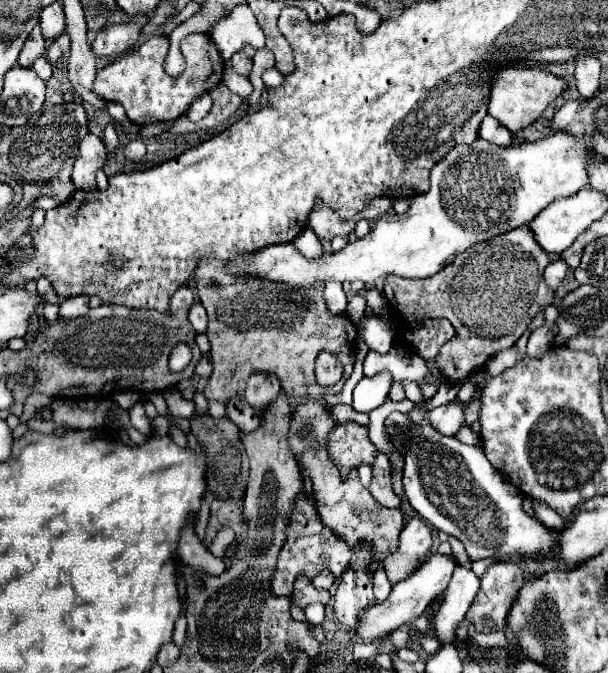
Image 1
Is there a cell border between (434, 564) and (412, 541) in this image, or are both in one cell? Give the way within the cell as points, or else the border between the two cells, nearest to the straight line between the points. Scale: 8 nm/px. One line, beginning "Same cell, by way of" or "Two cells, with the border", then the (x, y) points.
Two cells, with the border (393, 586), (408, 579), (415, 571), (418, 571), (424, 563), (426, 556), (433, 550)

